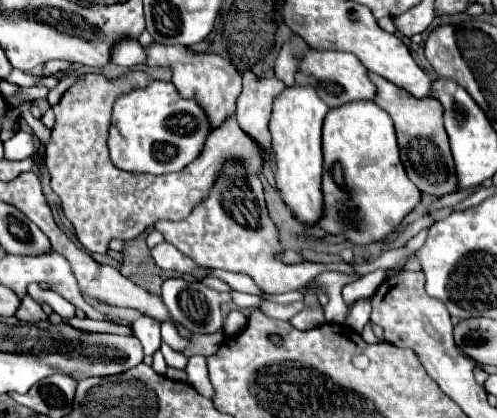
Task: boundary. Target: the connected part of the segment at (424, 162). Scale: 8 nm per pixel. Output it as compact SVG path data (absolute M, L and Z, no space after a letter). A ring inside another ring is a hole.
M369 73L371 81L377 87L377 97L375 103L385 109L397 129L397 139L399 139L399 149L401 149L401 161L407 169L409 179L423 191L435 197L449 195L451 191L459 187L457 175L455 175L455 161L451 155L449 139L443 127L443 107L437 99L417 99L405 89L393 85L391 81Z

